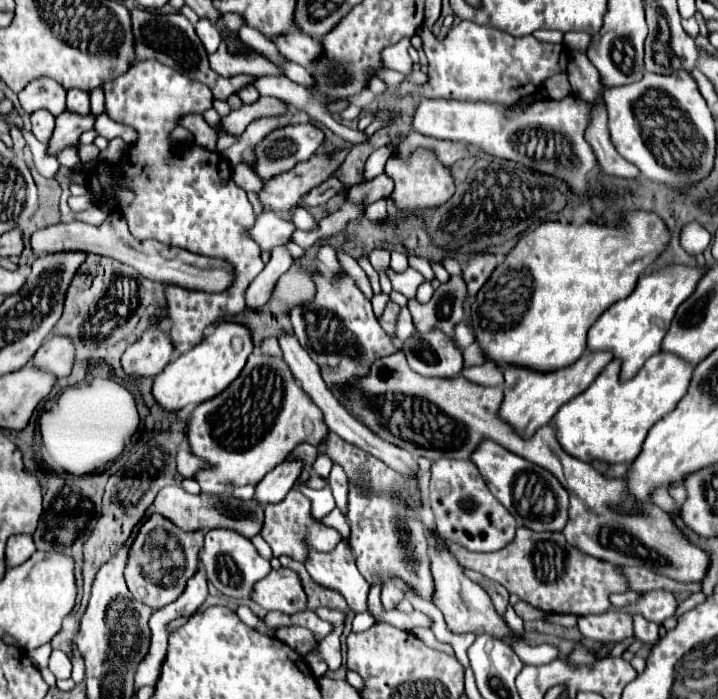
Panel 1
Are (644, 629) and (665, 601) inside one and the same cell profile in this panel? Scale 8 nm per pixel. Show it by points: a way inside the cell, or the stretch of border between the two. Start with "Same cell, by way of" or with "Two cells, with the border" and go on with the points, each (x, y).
Two cells, with the border (632, 615), (642, 614), (647, 620), (650, 620), (651, 622), (655, 622), (655, 624), (660, 625)

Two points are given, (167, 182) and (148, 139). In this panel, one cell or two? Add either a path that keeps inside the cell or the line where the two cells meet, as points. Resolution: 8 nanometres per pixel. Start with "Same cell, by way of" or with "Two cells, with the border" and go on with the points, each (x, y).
Same cell, by way of (158, 160)

